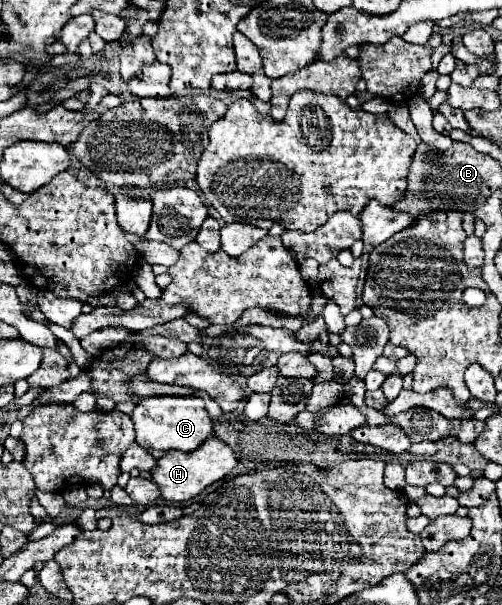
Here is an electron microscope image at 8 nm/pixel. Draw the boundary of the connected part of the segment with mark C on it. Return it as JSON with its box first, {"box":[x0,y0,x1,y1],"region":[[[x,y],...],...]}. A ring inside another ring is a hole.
{"box":[132,396,212,452],"region":[[[150,396],[142,398],[142,402],[134,408],[132,414],[136,442],[142,448],[152,450],[182,450],[194,452],[208,436],[212,436],[212,422],[204,408],[202,398],[180,398],[180,396]]]}

